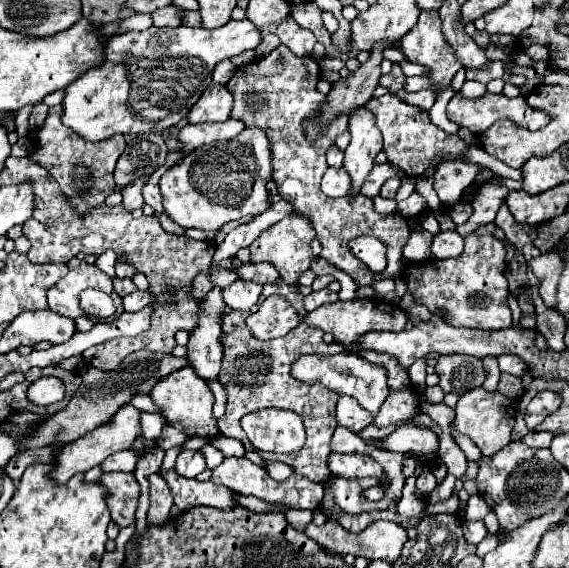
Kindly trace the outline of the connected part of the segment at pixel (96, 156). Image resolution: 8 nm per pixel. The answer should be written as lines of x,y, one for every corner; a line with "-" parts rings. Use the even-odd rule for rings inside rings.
56,105
54,109
50,109
44,127
40,127
36,131
38,147
36,147
36,151
30,157
36,163
40,163
42,167
46,167
46,171
50,171
50,175
58,181
63,193
66,193
70,205
78,213
87,213
90,207
96,207
96,205
104,203
106,195
110,195
114,191
116,183
114,183
112,171
116,167
118,157
122,155
122,151
126,147
126,141
124,141
122,135
114,135
114,137
110,137
110,139
106,139
102,143
90,143
90,141
86,141
86,145
84,145
84,139
78,133
74,133
72,129
68,133
68,127
60,121
60,117
62,117
62,105
-
78,165
86,165
90,169
90,173
92,173
92,185
88,187
90,190
83,198
79,198
80,191
72,185
72,179
76,177
74,175
74,167
78,167

